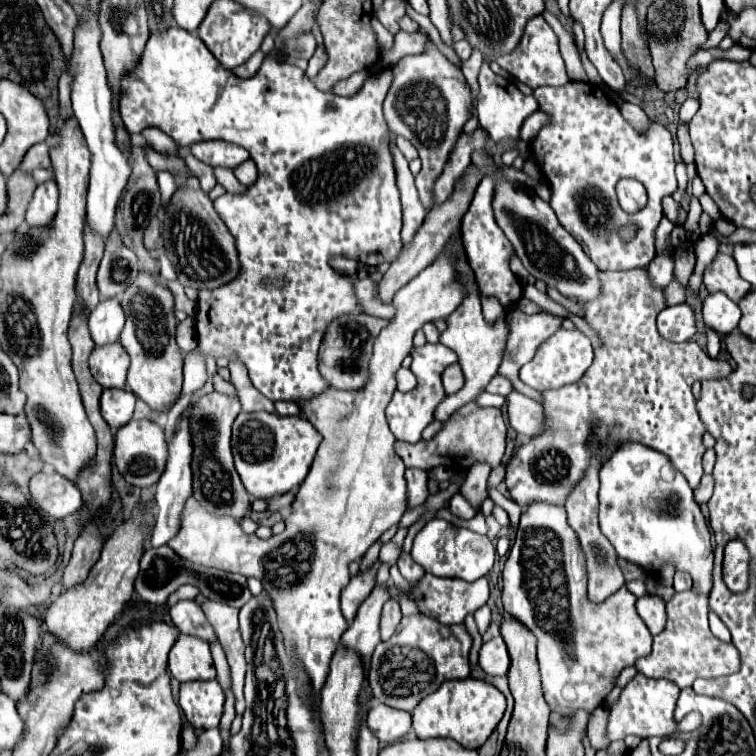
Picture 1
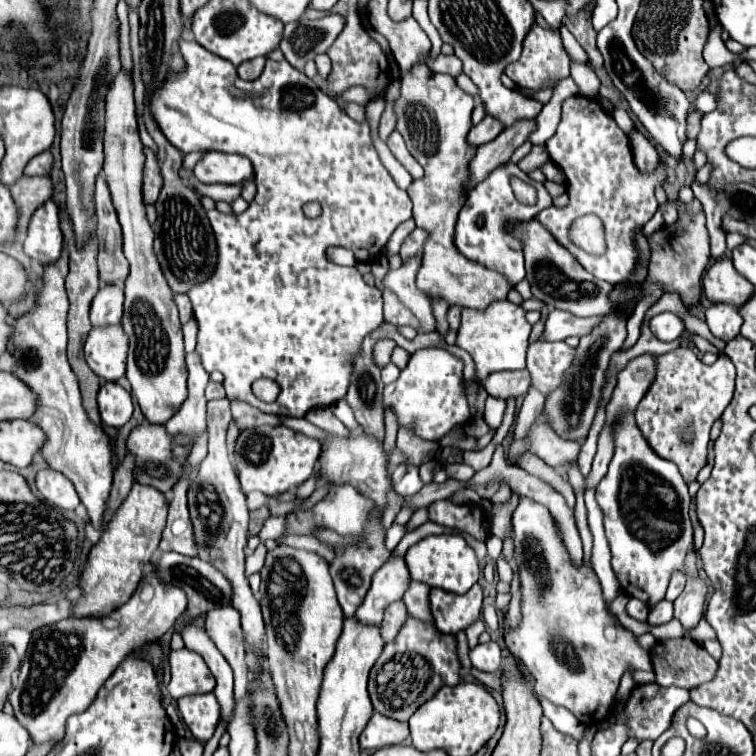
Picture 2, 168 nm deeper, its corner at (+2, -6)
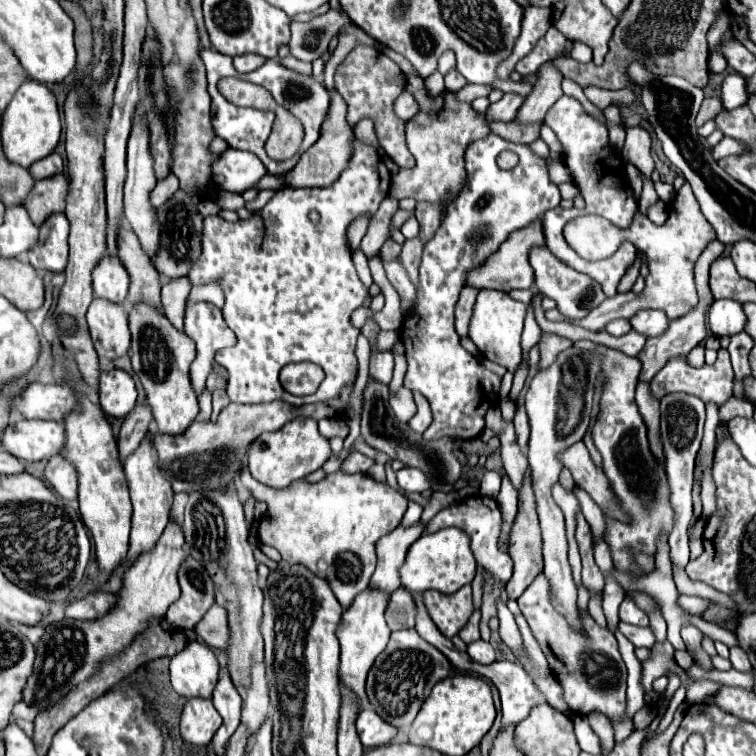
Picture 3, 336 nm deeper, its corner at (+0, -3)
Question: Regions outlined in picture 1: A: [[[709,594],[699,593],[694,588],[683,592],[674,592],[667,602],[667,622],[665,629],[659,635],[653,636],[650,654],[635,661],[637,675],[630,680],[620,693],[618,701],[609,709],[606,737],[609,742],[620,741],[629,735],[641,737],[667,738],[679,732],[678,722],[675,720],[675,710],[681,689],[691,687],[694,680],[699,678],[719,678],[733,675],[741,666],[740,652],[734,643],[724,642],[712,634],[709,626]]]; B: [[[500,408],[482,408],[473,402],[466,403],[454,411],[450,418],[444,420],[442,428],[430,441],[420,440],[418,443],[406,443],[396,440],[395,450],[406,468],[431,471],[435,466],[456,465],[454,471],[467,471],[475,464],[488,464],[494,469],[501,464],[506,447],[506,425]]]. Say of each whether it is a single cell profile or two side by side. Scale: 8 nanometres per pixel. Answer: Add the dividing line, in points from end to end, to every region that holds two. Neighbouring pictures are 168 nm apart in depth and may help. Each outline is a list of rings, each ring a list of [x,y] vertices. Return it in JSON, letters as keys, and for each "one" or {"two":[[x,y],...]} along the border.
{"A":{"two":[[637,673],[641,672],[654,678],[667,678],[680,690]]},"B":"one"}

